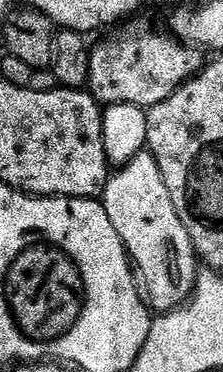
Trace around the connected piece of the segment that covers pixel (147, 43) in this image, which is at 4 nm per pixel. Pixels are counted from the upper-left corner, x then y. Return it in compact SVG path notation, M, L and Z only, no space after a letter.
M130 26L111 38L106 38L90 51L88 64L88 93L103 107L118 104L132 104L149 108L168 100L188 79L201 71L204 58L193 46L167 36L157 34L150 26Z

